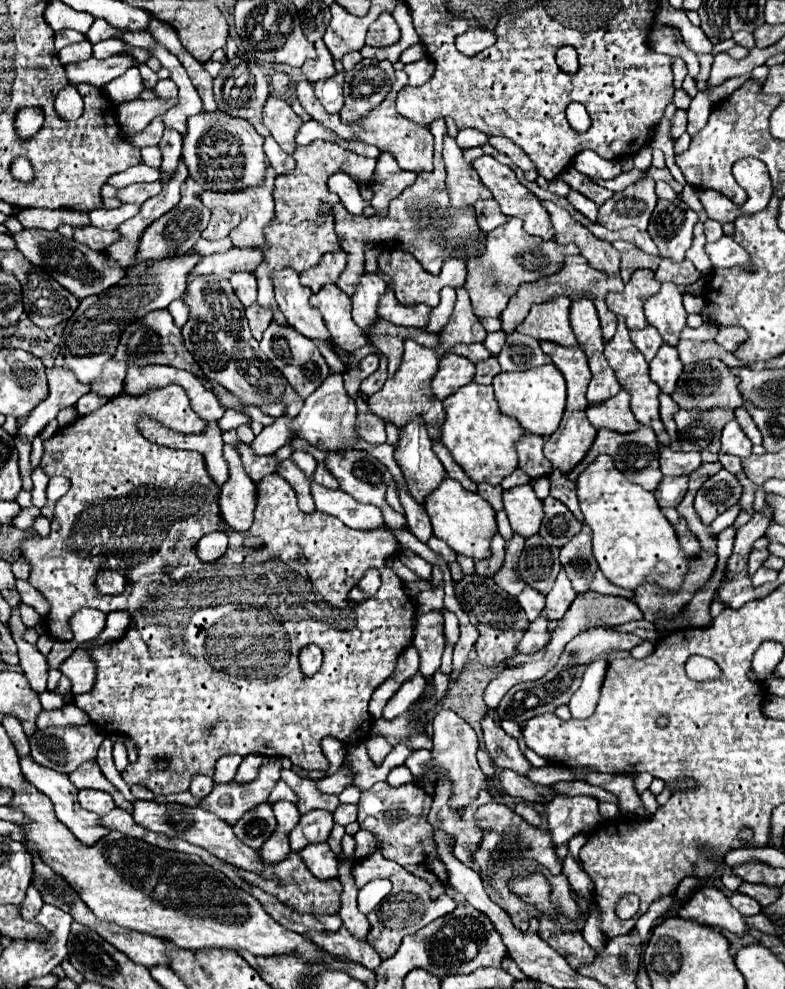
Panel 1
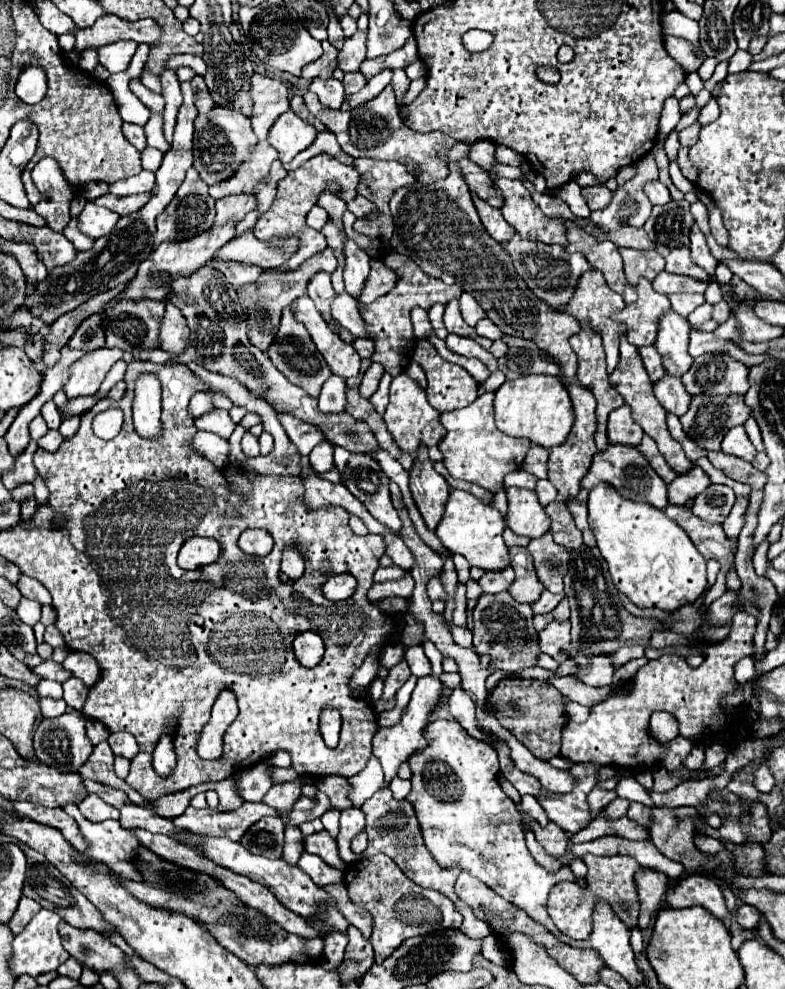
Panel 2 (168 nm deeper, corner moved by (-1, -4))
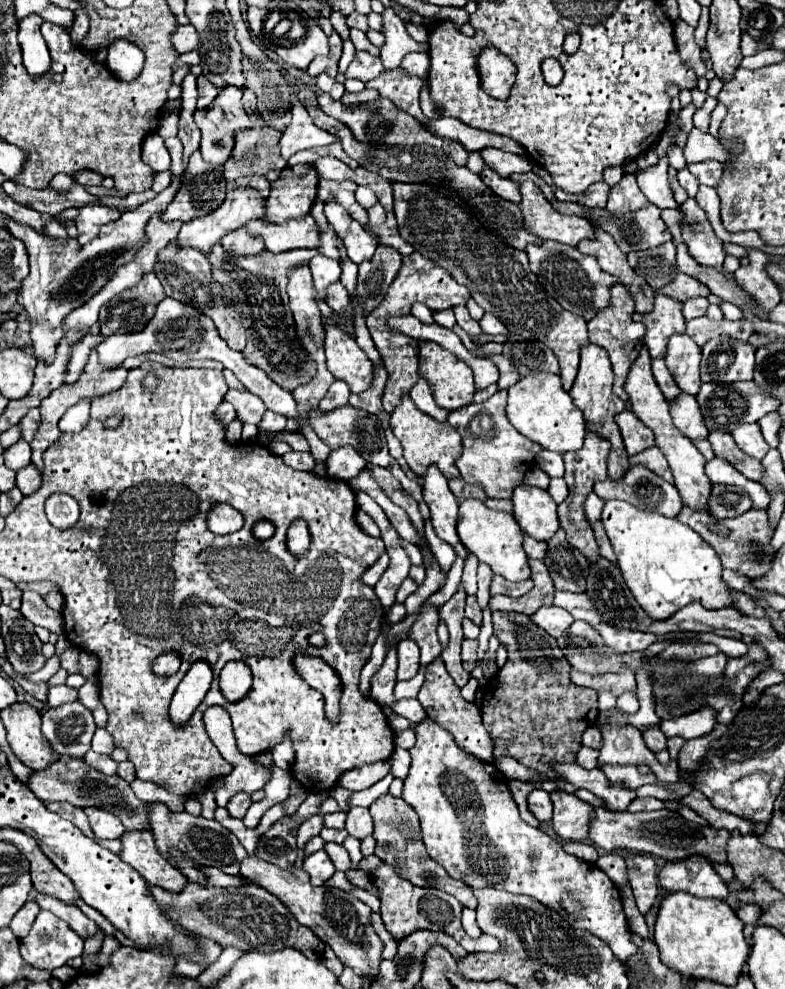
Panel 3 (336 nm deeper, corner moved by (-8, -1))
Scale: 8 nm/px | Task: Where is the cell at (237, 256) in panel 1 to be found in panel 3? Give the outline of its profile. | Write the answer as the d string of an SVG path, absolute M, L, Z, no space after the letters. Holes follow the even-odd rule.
M311 215L279 225L257 219L247 223L247 231L253 237L261 237L265 249L271 253L283 253L291 249L313 249L319 245L319 227Z

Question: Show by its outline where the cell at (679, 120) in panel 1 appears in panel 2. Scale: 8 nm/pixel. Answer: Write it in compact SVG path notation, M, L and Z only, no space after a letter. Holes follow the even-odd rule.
M672 132L672 134L670 134L670 138L668 138L668 140L666 140L666 144L664 144L664 150L666 150L666 156L668 156L668 160L670 160L670 162L678 158L678 148L680 148L680 144L678 144L678 134L676 134L676 132Z

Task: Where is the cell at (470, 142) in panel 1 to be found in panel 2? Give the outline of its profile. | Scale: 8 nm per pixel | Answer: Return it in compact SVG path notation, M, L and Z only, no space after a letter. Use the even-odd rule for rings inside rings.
M478 140L472 144L472 150L470 150L470 158L474 162L478 162L486 172L492 170L494 162L496 162L496 144L494 142L486 142L486 140Z

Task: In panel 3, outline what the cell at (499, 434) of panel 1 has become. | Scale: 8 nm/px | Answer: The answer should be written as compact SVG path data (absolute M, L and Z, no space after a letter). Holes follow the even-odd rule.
M497 391L483 403L469 403L461 409L449 411L447 421L457 429L463 439L463 453L455 461L461 477L467 483L481 483L487 497L511 499L513 489L521 485L521 477L533 467L535 455L541 445L523 437L505 417L507 391Z

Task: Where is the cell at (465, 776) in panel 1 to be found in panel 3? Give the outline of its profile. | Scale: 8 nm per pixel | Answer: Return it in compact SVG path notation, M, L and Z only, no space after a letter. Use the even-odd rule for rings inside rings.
M431 719L417 723L415 733L417 743L409 749L413 763L405 779L403 799L419 815L427 853L443 865L453 879L471 887L493 887L527 895L549 909L559 909L561 891L577 891L581 901L587 903L583 919L591 921L591 925L577 925L577 929L589 931L605 941L621 963L635 955L637 945L631 939L621 893L609 877L601 873L595 863L565 853L559 841L527 825L509 793L507 777L497 771L493 763L467 753L447 729Z

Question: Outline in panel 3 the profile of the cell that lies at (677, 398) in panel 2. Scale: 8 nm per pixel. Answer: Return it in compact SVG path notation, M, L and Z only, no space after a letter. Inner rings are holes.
M679 393L679 397L669 403L669 411L671 411L675 427L681 433L685 433L685 437L689 437L689 439L705 439L709 435L709 431L705 429L697 399L693 395Z

